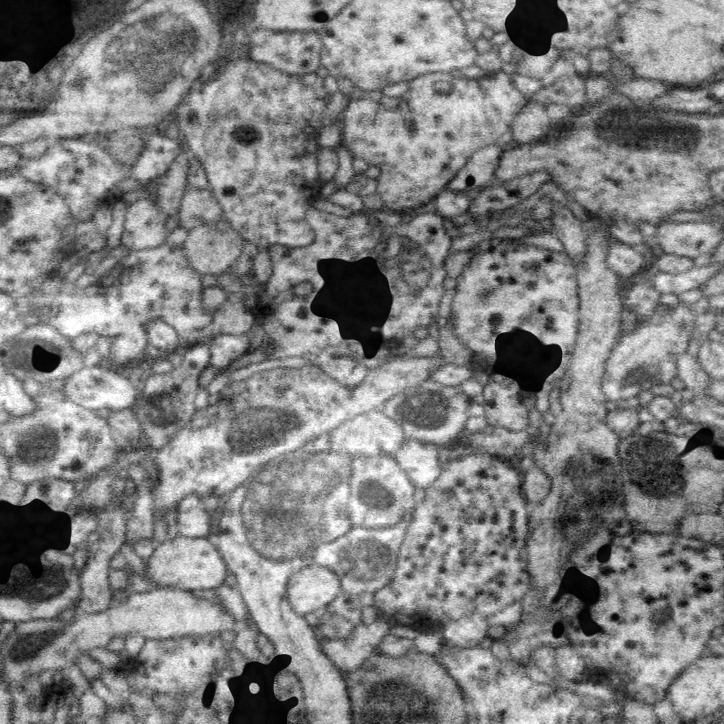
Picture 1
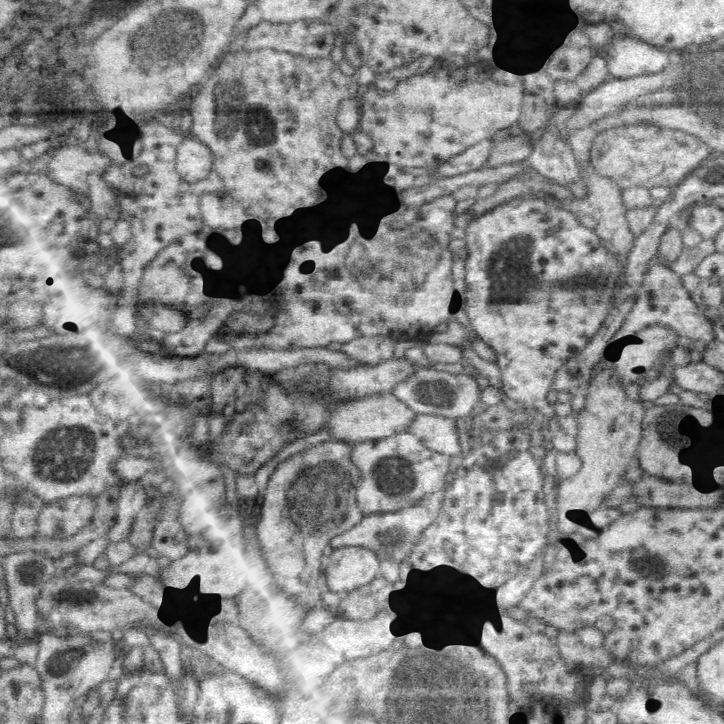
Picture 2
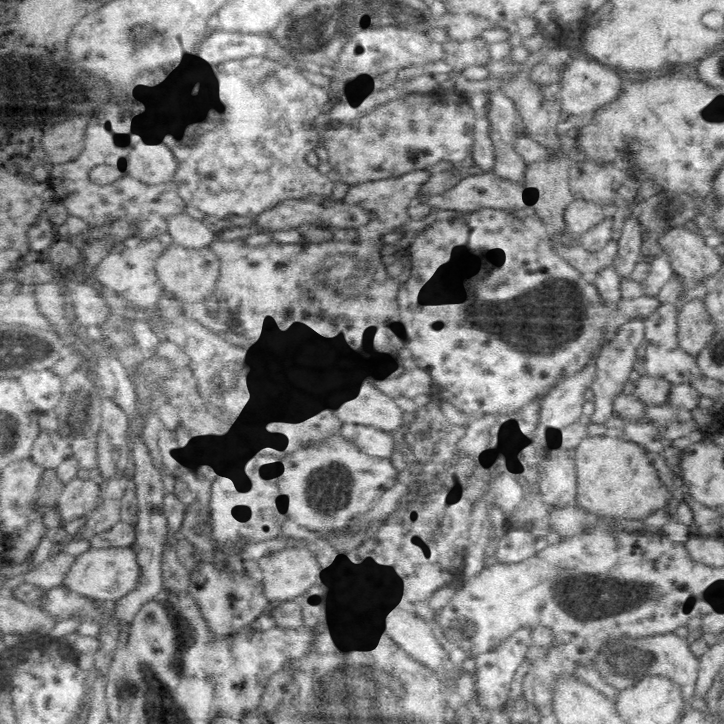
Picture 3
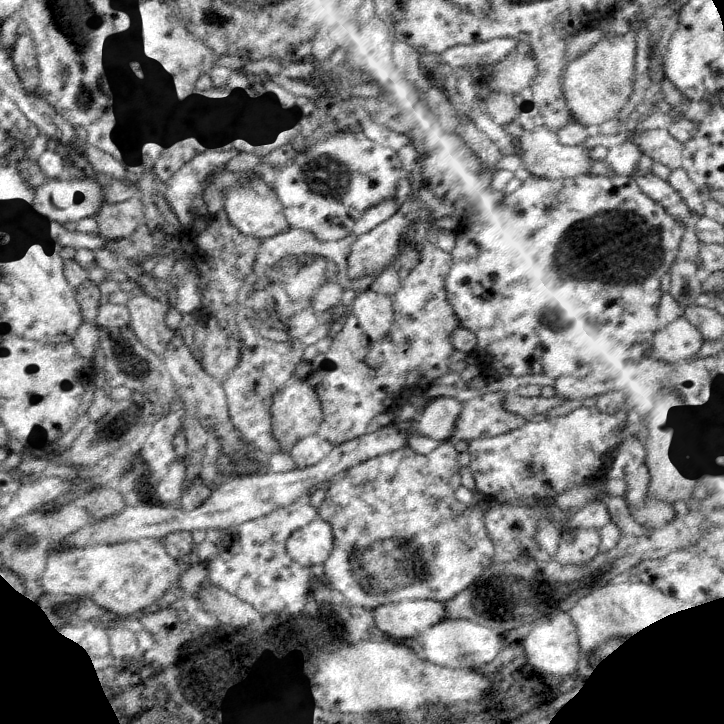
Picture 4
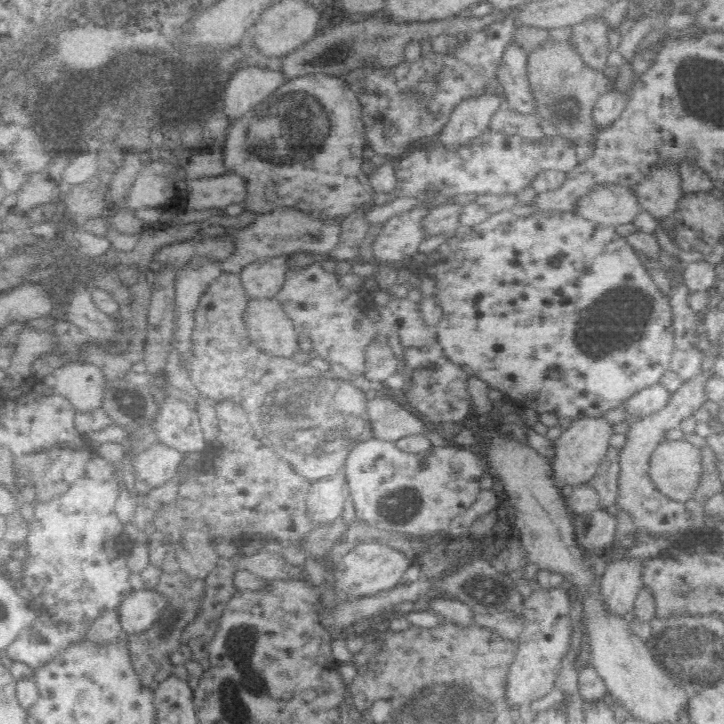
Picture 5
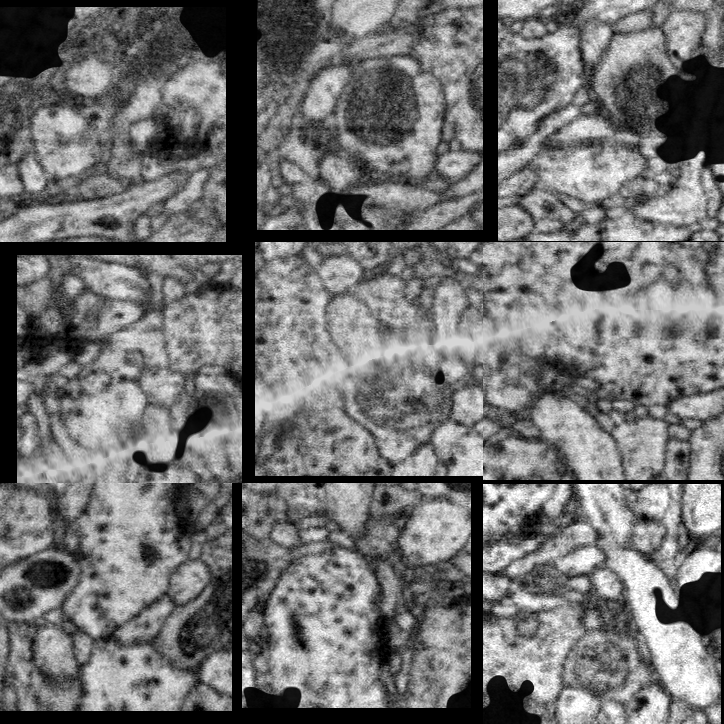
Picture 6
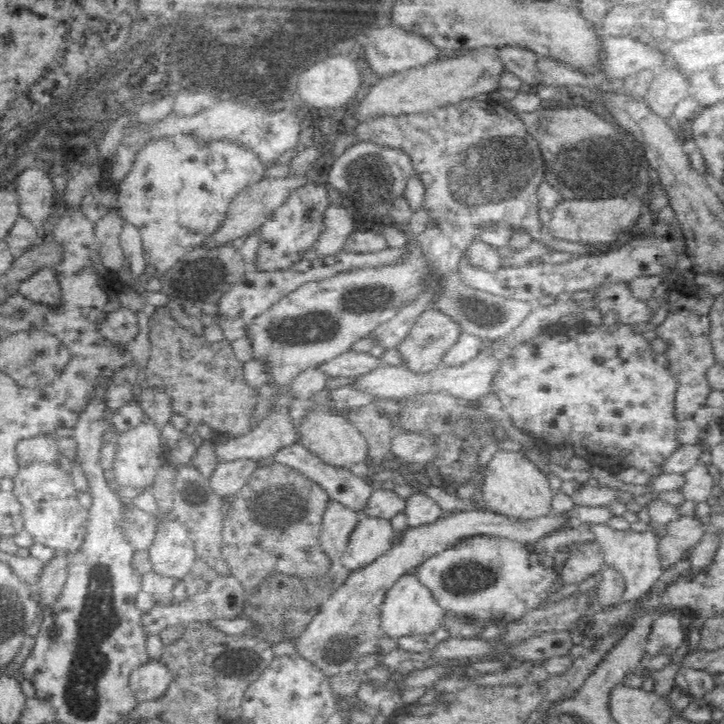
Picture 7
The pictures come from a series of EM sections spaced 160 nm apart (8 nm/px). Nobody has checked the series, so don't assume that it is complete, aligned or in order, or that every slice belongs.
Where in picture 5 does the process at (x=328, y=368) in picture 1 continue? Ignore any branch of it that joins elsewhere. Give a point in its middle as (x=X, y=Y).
(x=380, y=361)

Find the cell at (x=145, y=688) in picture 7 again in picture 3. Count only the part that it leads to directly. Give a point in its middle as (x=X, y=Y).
(x=97, y=575)

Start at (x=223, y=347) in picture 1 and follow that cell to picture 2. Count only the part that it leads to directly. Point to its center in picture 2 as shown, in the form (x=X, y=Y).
(x=419, y=299)

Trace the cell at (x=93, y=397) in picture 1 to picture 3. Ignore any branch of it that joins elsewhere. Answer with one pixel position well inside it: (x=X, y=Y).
(x=43, y=389)

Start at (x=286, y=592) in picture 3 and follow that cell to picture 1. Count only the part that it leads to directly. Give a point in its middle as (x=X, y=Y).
(x=316, y=588)

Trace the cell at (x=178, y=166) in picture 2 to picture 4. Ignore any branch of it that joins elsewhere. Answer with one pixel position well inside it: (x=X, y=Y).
(x=313, y=540)

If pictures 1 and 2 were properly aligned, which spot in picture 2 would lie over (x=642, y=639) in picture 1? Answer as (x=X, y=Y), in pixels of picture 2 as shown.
(x=673, y=603)

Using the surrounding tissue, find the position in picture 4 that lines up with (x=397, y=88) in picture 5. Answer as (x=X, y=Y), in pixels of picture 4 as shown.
(x=521, y=535)

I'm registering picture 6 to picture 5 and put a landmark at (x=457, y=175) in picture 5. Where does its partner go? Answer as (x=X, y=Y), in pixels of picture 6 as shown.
(x=536, y=163)

